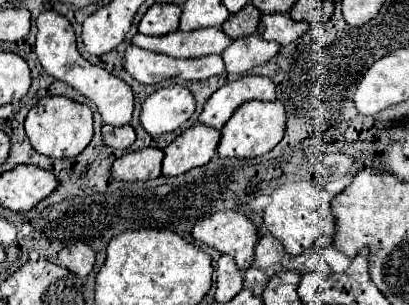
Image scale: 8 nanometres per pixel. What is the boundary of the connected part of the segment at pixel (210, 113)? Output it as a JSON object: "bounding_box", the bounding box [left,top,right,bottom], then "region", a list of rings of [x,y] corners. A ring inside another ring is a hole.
{"bounding_box":[198,75,276,131],"region":[[[246,75],[238,81],[226,83],[218,91],[212,93],[212,97],[206,101],[202,113],[198,115],[198,121],[214,127],[220,131],[224,123],[232,117],[232,113],[246,101],[274,101],[276,89],[274,83],[268,77],[262,75]]]}

